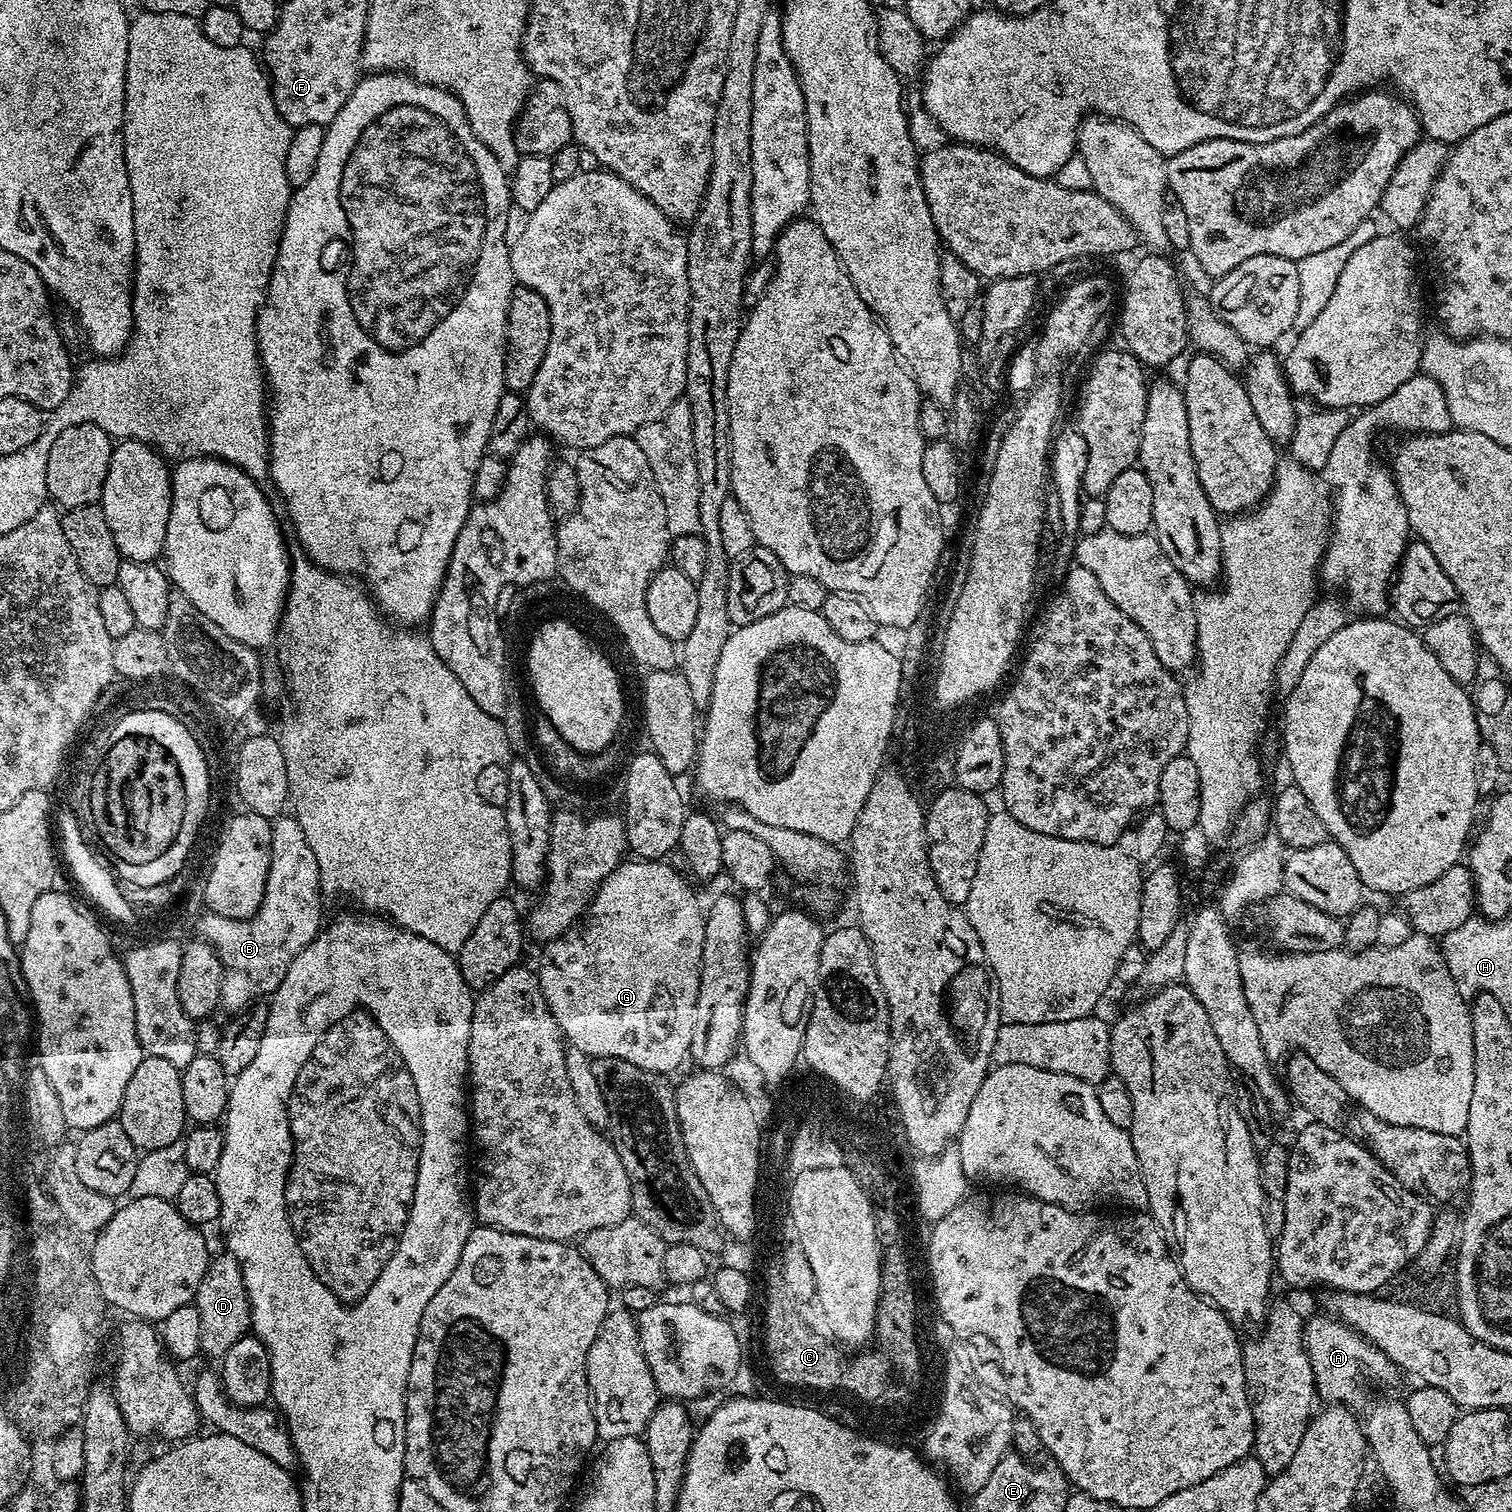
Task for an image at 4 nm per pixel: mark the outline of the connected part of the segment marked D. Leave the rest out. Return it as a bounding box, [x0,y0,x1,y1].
[194,1254,252,1358]

